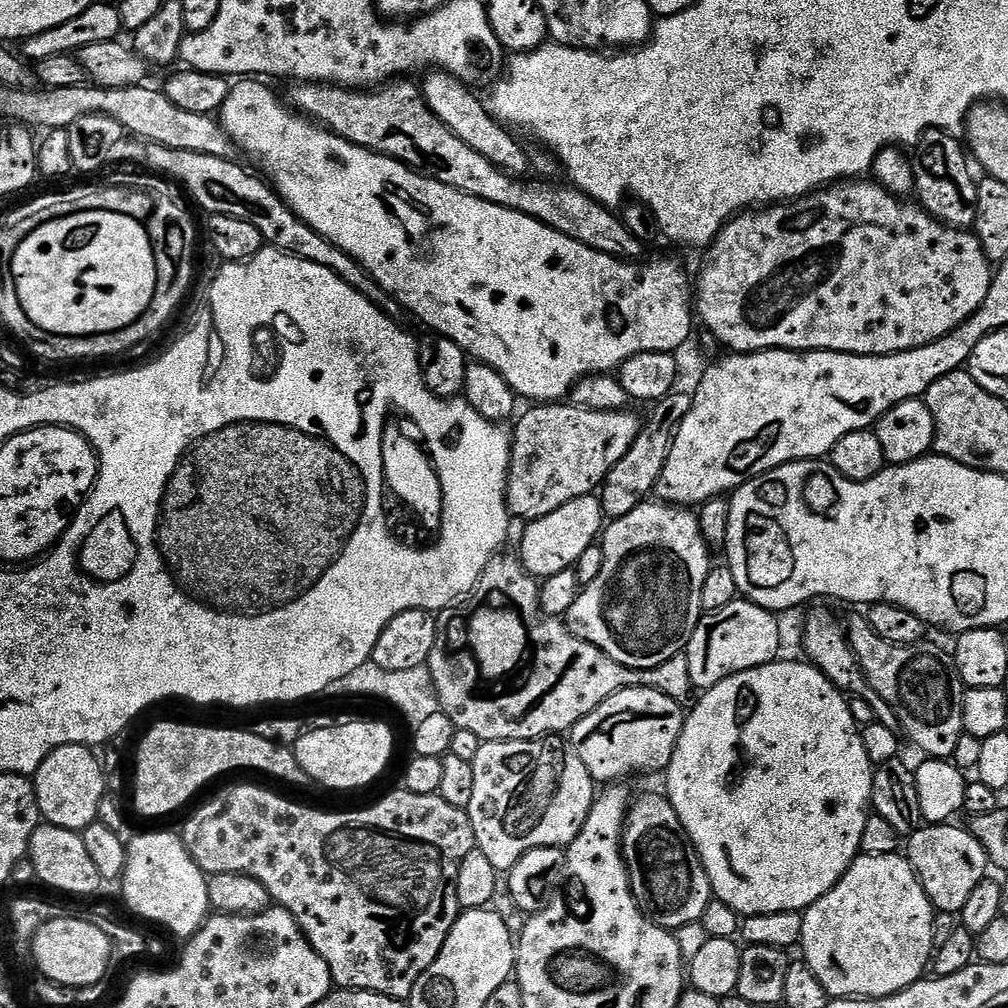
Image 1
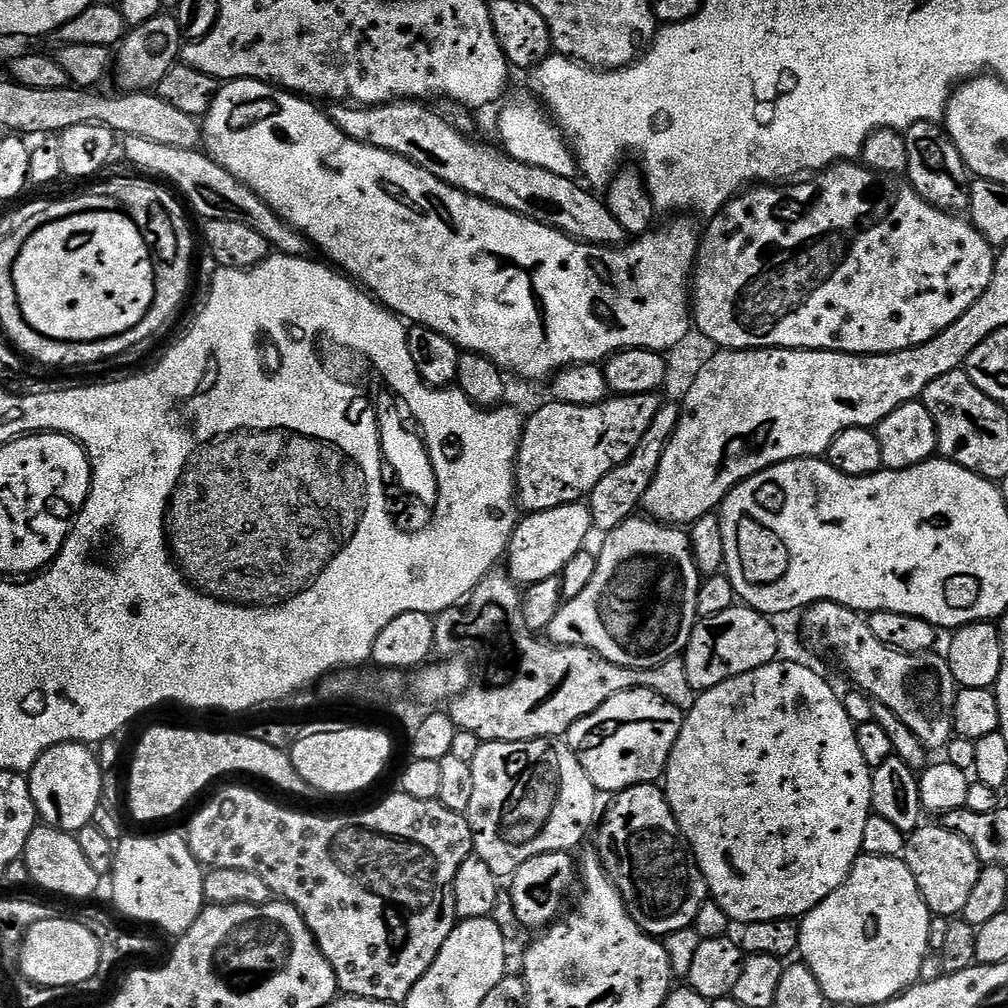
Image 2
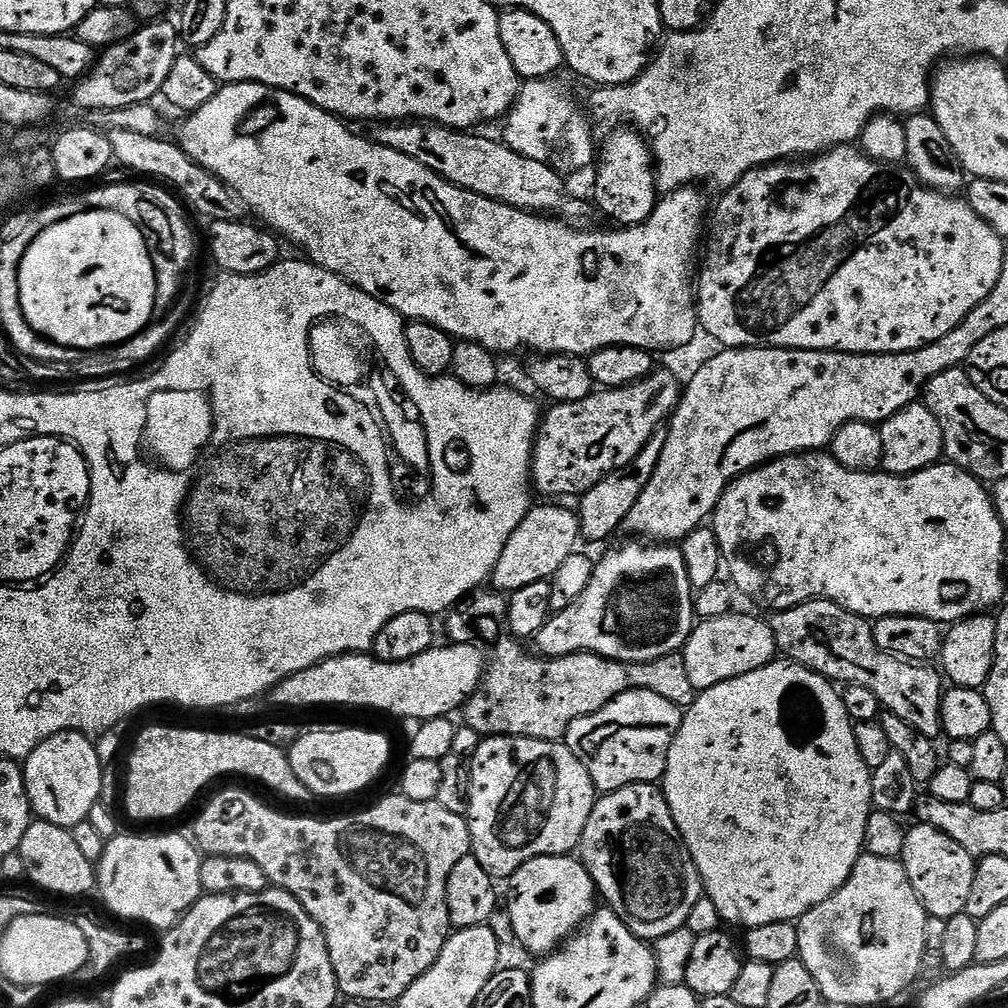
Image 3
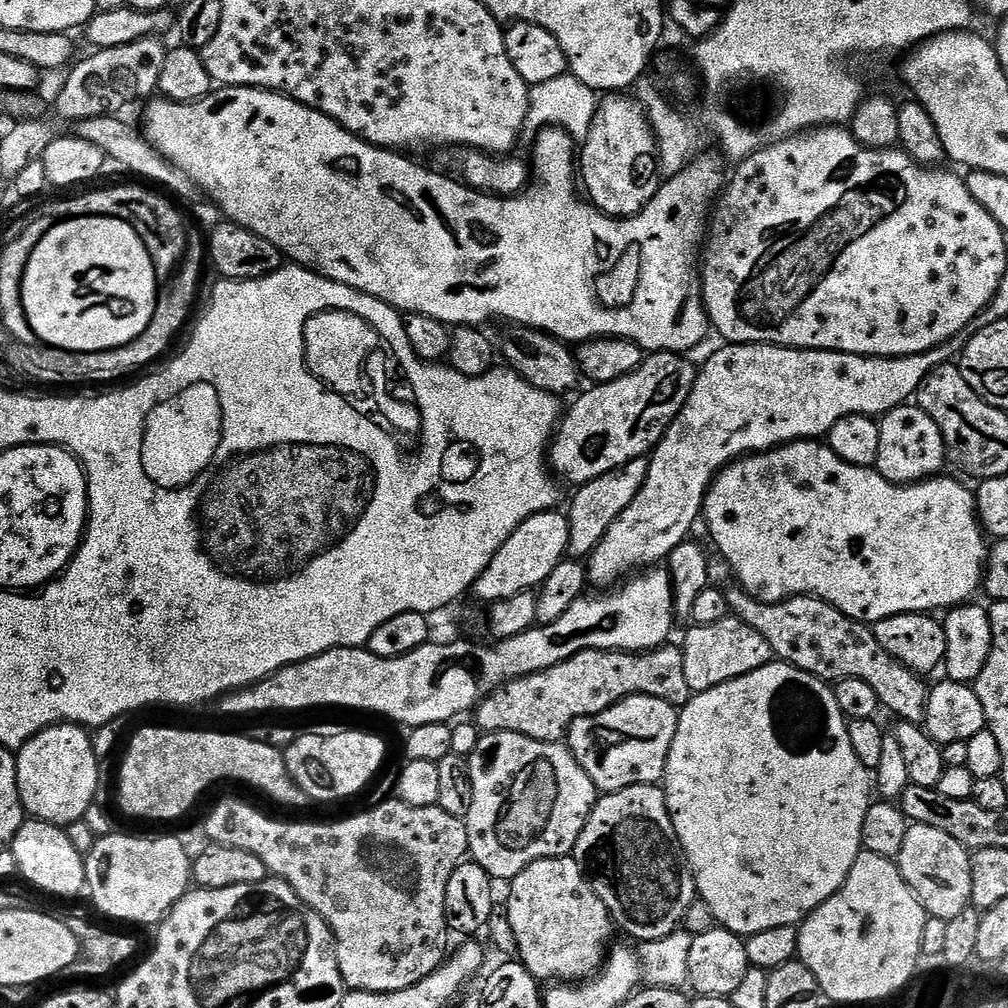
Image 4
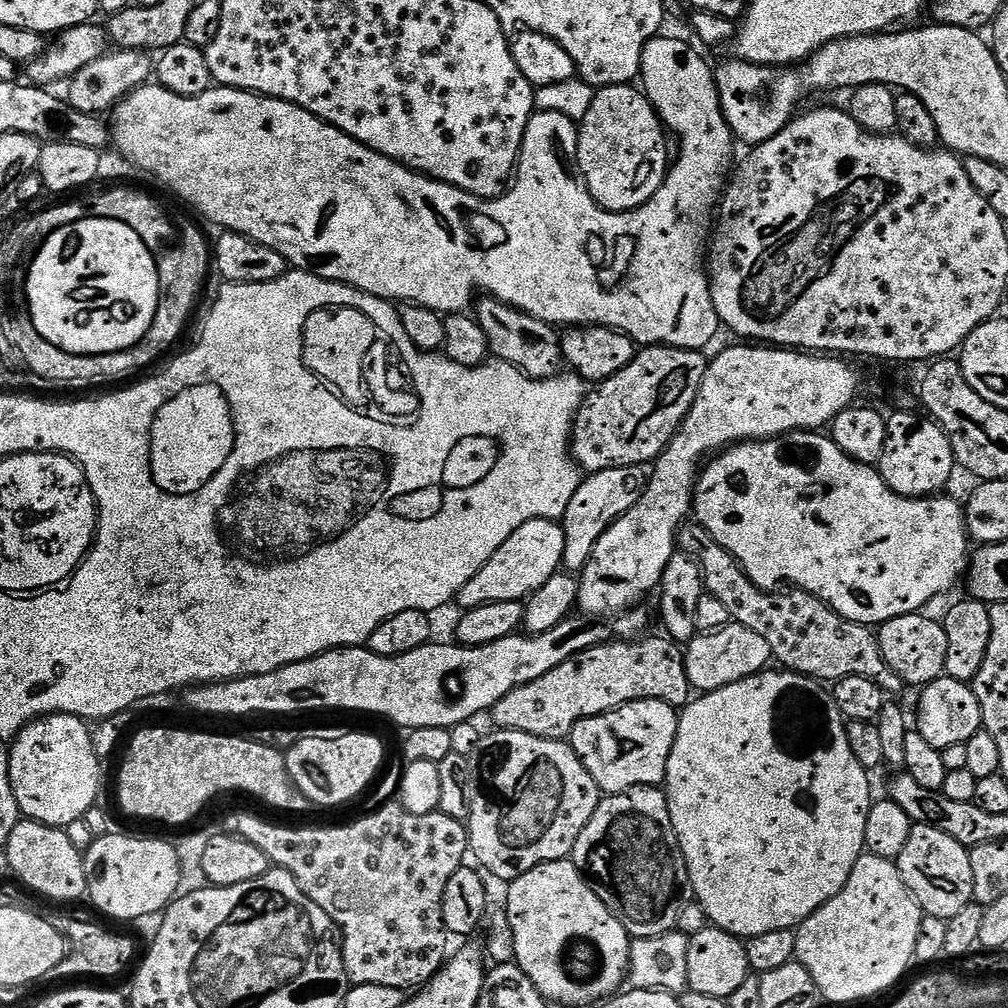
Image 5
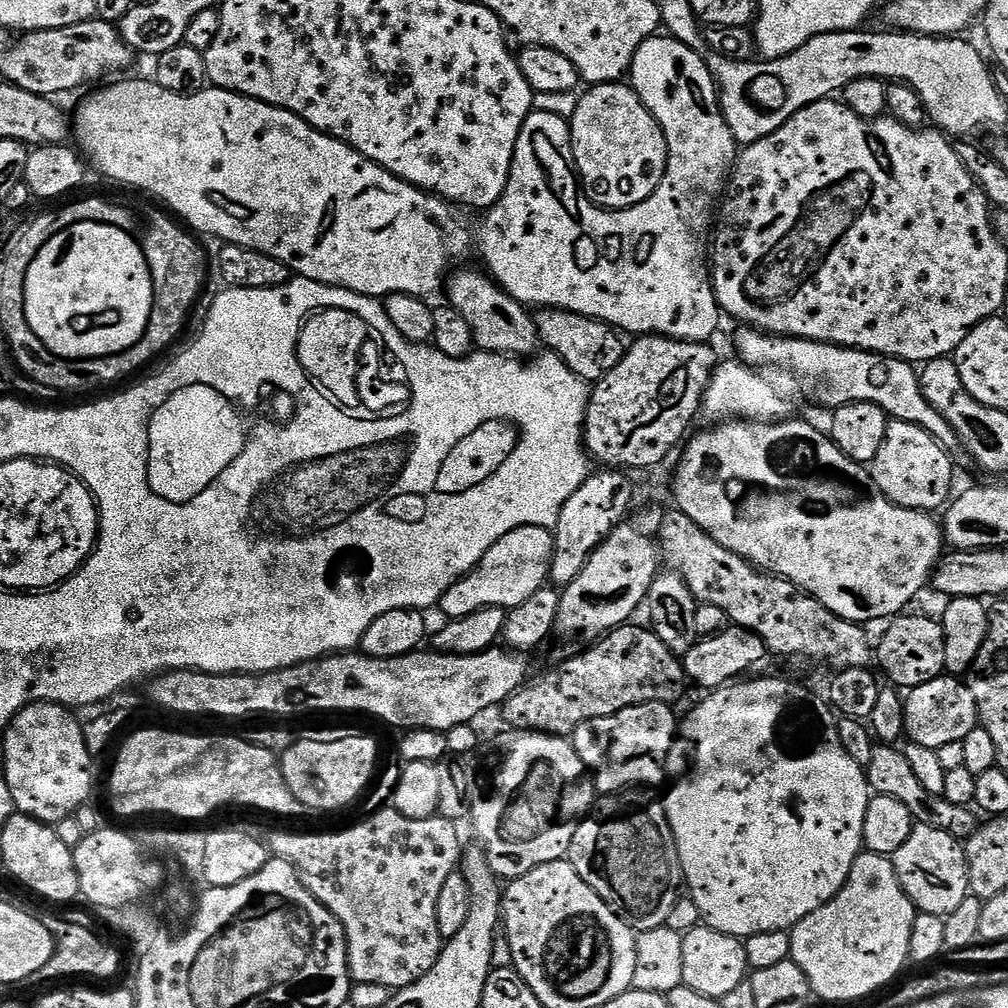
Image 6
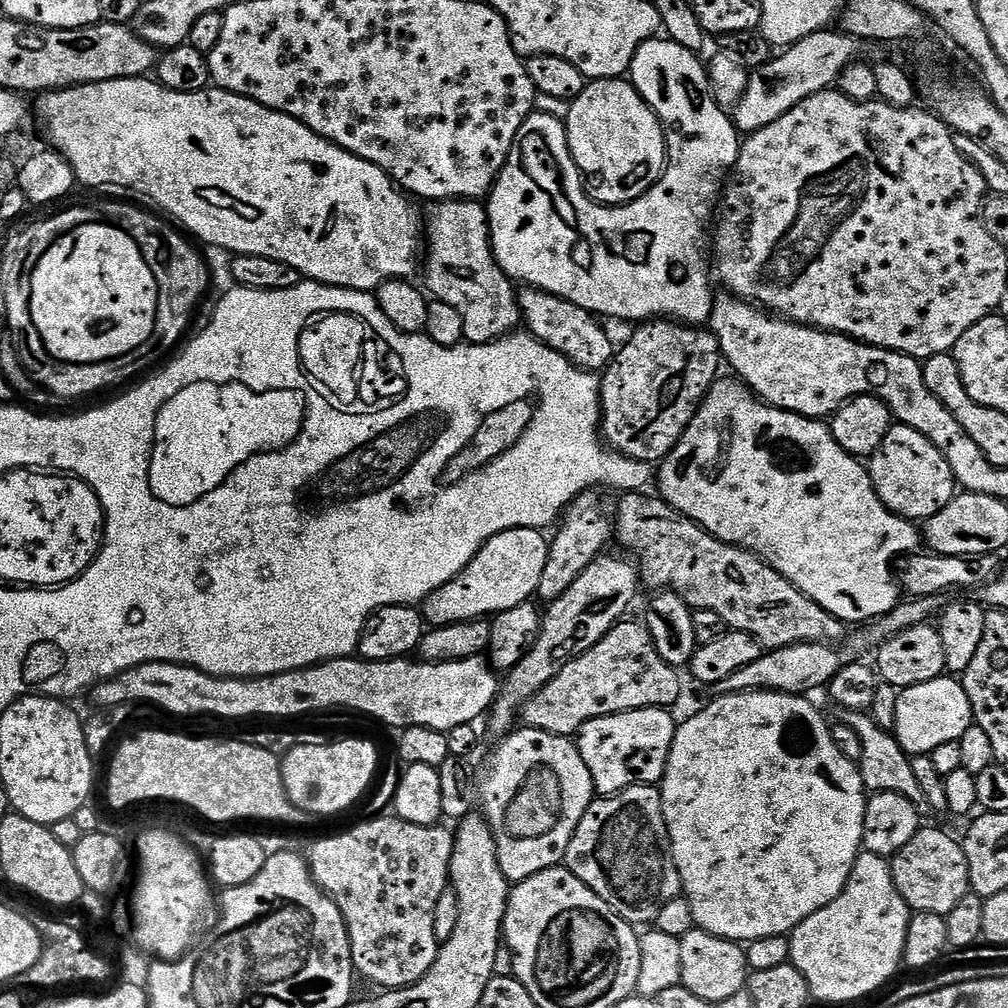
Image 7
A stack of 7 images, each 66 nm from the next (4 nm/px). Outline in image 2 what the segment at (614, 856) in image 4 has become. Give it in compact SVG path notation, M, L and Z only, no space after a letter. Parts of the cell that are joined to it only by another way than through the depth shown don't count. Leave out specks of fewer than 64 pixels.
M635 784L615 793L613 800L616 801L599 821L595 851L624 900L628 916L634 918L642 931L657 938L691 928L698 906L709 899L710 893L670 810L663 787Z

